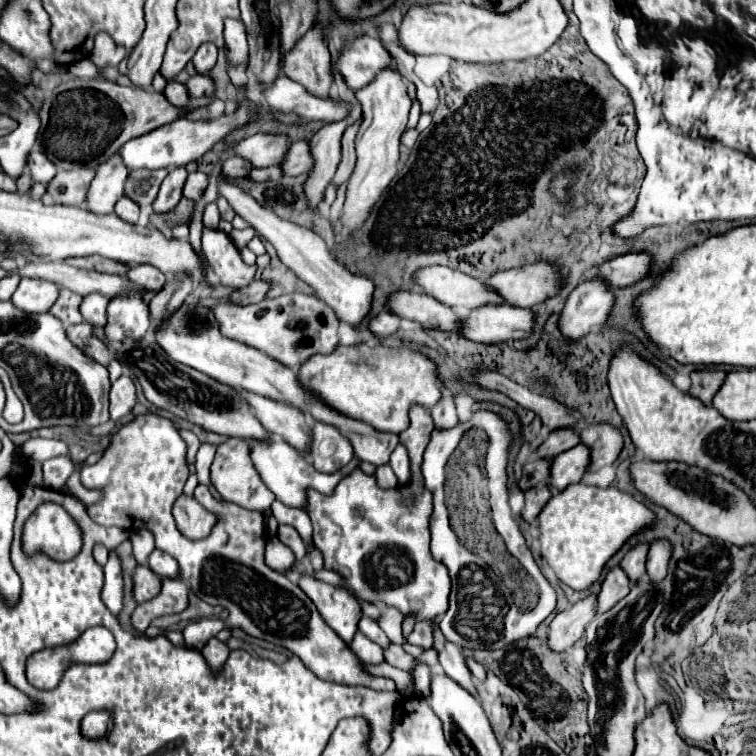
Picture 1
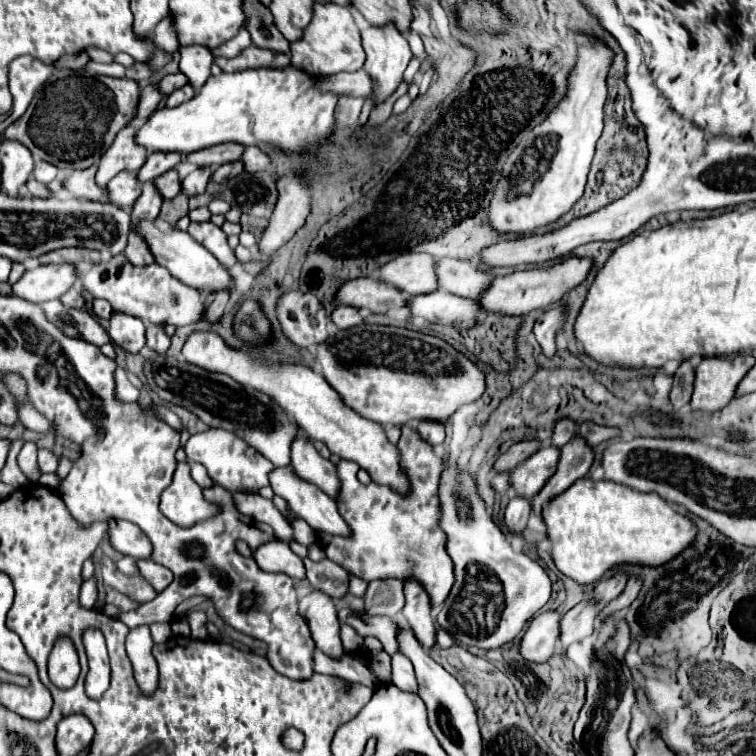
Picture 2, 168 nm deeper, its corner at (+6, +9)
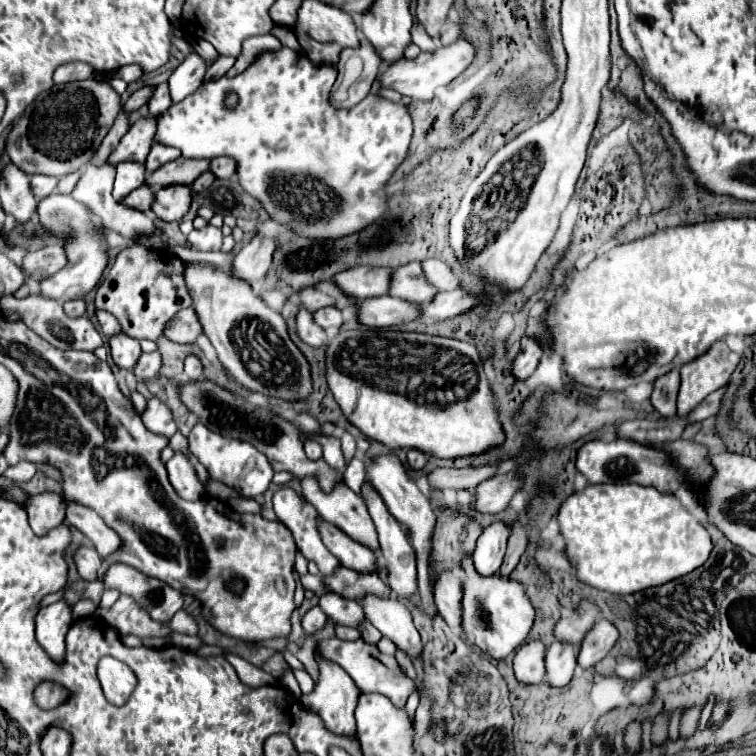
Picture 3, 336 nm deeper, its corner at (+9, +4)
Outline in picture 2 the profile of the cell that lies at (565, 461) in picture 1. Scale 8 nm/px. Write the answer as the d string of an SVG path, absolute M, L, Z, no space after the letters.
M555 445L541 447L521 467L515 467L511 471L511 485L517 491L517 495L533 499L545 487L545 483L555 475L559 457L561 457L559 447Z

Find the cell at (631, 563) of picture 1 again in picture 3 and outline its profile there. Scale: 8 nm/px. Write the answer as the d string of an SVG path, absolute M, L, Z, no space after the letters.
M582 602L580 608L570 618L562 618L556 624L556 640L564 644L580 646L586 632L594 626L596 618L600 616L600 610L592 602Z

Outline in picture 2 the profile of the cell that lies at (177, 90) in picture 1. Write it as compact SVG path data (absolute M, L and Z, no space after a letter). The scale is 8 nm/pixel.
M157 83L147 85L147 87L141 91L137 115L135 115L135 119L131 121L131 125L133 125L133 127L141 127L141 125L149 119L149 115L159 107L161 101L163 101L163 93L159 91L159 85L157 85Z

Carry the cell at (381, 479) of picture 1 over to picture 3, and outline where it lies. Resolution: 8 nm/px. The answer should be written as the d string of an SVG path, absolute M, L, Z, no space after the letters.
M354 456L354 460L352 462L348 462L346 464L346 472L344 472L344 482L352 488L352 490L356 490L356 492L360 492L360 486L362 486L362 482L366 480L366 470L364 470L364 462L360 460L360 458L356 458Z

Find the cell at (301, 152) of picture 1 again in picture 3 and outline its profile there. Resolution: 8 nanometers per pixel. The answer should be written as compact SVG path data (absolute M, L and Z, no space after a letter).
M220 156L220 158L212 158L210 160L210 168L208 168L216 178L230 178L236 174L236 164L232 158L226 158L226 156Z

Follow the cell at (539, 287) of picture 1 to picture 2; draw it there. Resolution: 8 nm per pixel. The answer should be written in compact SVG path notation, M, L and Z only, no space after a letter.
M439 259L437 275L439 275L439 287L443 291L471 299L479 295L479 291L483 291L483 287L487 287L491 279L495 279L493 273L481 271L477 267L471 267L469 261L457 261L457 259Z

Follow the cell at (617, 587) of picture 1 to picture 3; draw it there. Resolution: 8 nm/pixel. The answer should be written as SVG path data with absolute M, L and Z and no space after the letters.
M554 640L554 644L546 652L546 682L552 688L566 686L572 680L572 674L576 670L576 658L578 648L572 644L562 644Z

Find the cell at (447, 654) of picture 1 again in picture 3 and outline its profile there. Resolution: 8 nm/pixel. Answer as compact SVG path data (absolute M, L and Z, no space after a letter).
M368 480L362 484L362 492L360 496L364 498L368 512L374 520L374 526L378 530L378 540L380 540L380 554L384 560L388 560L388 584L390 588L396 592L396 596L400 598L412 598L412 594L416 592L416 554L414 548L410 546L404 530L400 528L400 524L394 520L394 516L388 512L386 504L380 500L380 494L368 484Z

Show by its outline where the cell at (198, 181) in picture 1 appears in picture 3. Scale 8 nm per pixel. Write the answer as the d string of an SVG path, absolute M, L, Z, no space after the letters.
M142 186L142 188L136 188L136 192L130 192L128 196L124 196L124 202L120 200L120 204L128 204L128 208L136 208L140 212L148 212L152 208L152 198L154 198L154 192L150 186Z

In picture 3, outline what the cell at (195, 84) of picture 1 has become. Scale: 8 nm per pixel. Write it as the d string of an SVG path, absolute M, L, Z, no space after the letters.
M144 86L144 88L136 90L136 92L122 104L122 110L124 110L126 114L132 114L134 110L138 110L140 106L144 106L144 104L148 102L148 98L152 96L152 90L154 90L154 88L150 88L150 86Z

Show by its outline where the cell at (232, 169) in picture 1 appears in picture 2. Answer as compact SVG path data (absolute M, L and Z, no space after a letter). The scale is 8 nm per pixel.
M199 167L195 169L193 173L189 173L185 179L183 179L183 191L187 195L197 195L197 193L203 193L207 183L211 181L211 175L213 175L213 169L209 167Z

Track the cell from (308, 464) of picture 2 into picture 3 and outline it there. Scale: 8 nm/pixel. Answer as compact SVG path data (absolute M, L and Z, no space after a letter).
M304 478L302 480L302 496L304 496L304 500L308 500L316 510L318 510L318 514L326 520L326 522L330 522L330 524L334 524L336 528L340 528L344 534L348 534L352 540L356 540L356 542L360 542L360 544L364 544L366 548L370 548L370 550L376 550L378 552L378 534L376 534L376 528L374 528L374 524L372 524L372 518L370 518L370 514L368 514L368 510L366 510L366 504L364 504L364 500L360 498L360 494L356 494L356 492L352 492L348 486L344 486L344 484L340 484L340 488L336 488L334 492L330 492L330 494L324 494L324 492L320 492L320 488L316 486L318 482L316 480L312 480L312 478Z

